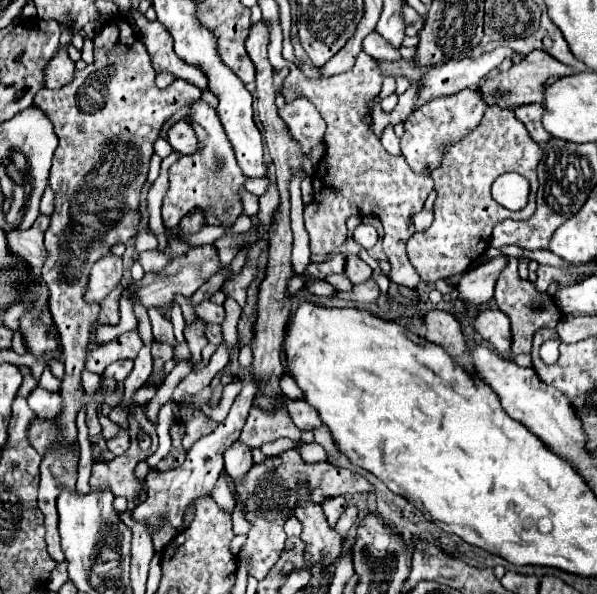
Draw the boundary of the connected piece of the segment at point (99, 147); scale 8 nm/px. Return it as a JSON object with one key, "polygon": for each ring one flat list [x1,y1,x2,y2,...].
{"polygon":[[115,17,105,23,93,41,93,63,75,71,75,81,71,81,71,85,63,89,41,89,33,101,53,121,55,135,59,137,59,147,55,149,49,173,49,185,55,191,55,211,51,215,51,225,45,231,47,263,43,263,41,277,51,293,49,307,61,337,65,377,61,387,63,407,53,419,57,427,57,447,47,449,39,465,39,509,45,515,47,549,57,563,63,561,63,549,57,529,59,519,55,517,55,501,59,487,65,485,67,489,73,489,77,481,79,455,75,417,85,401,81,373,91,345,91,325,95,323,95,317,99,317,99,305,87,305,83,301,89,271,95,261,111,253,113,245,125,243,129,237,137,235,141,223,139,195,147,181,153,143,157,141,163,123,173,113,189,111,191,101,199,101,201,97,201,89,189,83,171,83,165,89,155,85,147,47,139,41,133,25,125,17]]}

